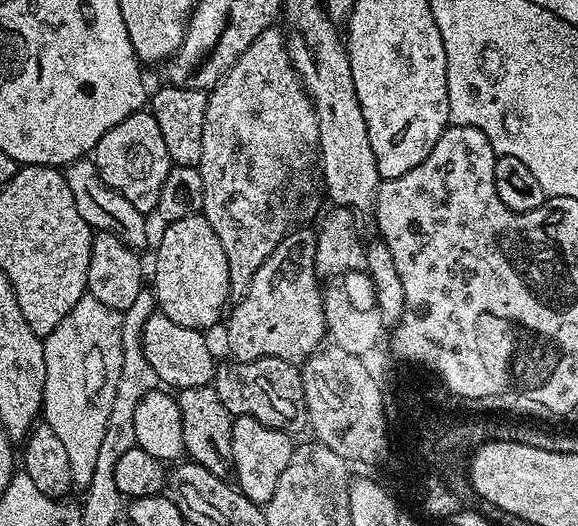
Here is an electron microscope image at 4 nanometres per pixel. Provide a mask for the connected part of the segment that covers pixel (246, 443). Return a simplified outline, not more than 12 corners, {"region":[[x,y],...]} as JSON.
{"region":[[233,417],[235,485],[269,504],[294,438],[259,419]]}

